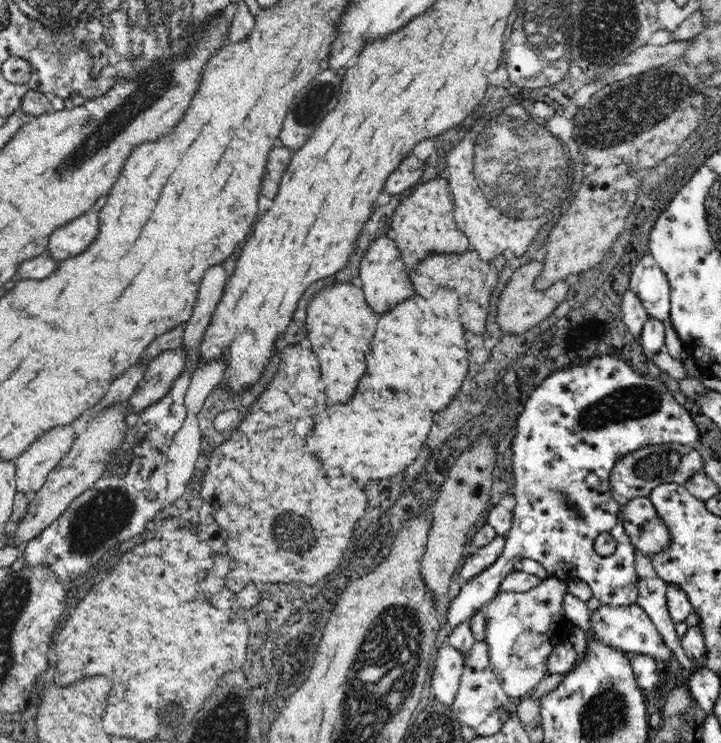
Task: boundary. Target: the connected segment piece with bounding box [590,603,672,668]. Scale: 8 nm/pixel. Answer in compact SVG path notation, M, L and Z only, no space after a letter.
M638 603L631 604L628 607L612 607L608 604L601 604L598 609L592 612L590 631L600 639L600 643L604 643L606 647L620 649L620 651L651 656L664 668L670 664L672 650L664 644L652 619L648 617L648 614Z

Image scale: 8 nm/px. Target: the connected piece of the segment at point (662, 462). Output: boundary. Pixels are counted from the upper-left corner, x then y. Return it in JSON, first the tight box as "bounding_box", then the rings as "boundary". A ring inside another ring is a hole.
{"bounding_box":[609,443,702,504],"boundary":[[[668,443],[656,446],[647,446],[629,452],[617,460],[609,478],[611,495],[621,504],[628,504],[638,497],[648,497],[656,485],[677,482],[684,484],[694,474],[701,473],[702,458],[692,447],[678,443]]]}

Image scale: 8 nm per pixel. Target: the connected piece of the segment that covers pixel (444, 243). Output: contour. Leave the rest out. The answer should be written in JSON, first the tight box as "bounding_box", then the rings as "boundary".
{"bounding_box":[391,177,471,271],"boundary":[[[441,177],[416,185],[414,191],[396,206],[391,220],[391,235],[408,271],[414,270],[418,262],[430,254],[462,254],[471,250],[468,237],[452,216],[452,195],[448,180]]]}

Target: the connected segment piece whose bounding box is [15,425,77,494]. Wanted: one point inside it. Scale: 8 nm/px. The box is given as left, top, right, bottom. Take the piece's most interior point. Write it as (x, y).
(32, 467)

